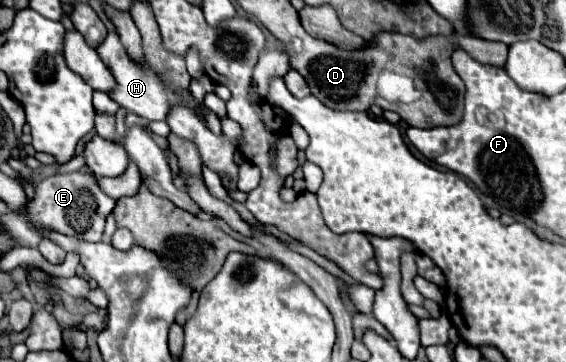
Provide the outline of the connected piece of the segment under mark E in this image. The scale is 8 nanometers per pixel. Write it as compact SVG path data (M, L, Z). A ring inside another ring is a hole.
M84 172L54 174L36 184L36 196L34 200L30 200L30 216L34 216L36 224L46 224L46 228L58 228L58 232L66 236L78 236L80 240L86 242L100 242L106 218L114 210L114 206L116 200L100 190L98 180L92 174ZM90 196L94 198L96 206L92 204Z

